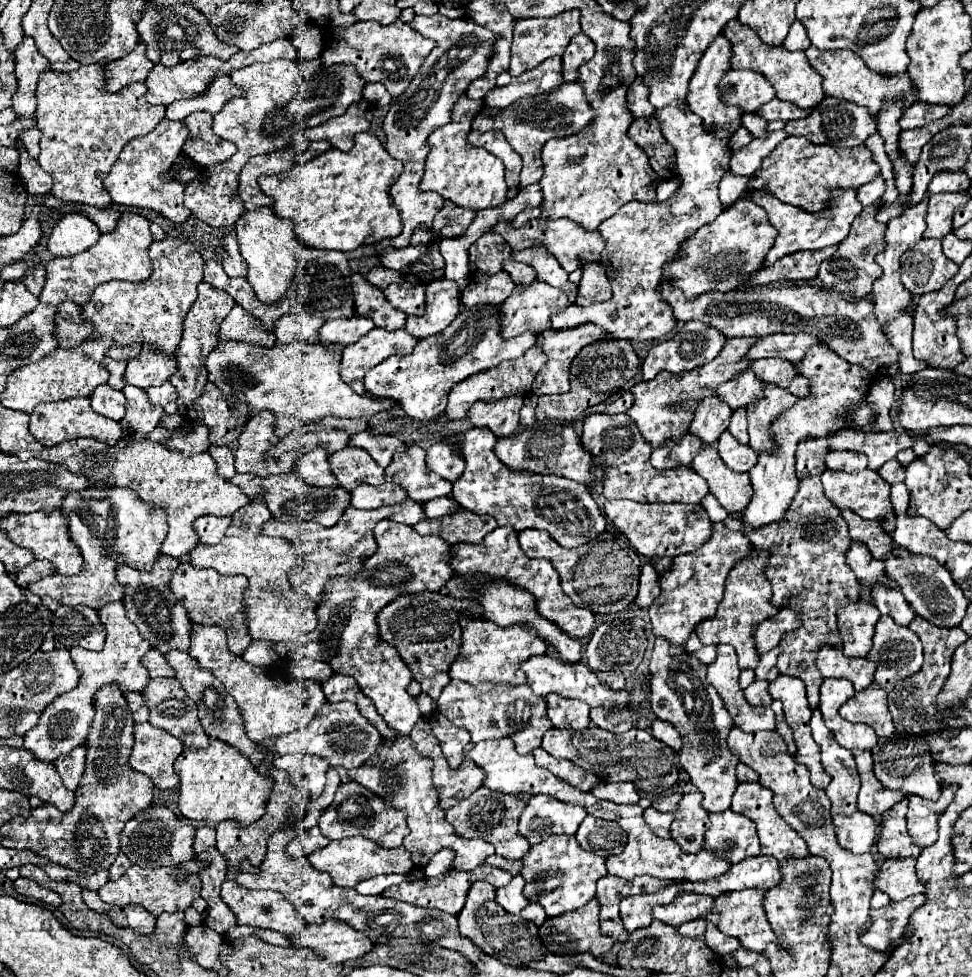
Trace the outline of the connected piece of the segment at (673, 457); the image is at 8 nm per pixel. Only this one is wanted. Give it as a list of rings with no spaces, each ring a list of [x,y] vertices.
[[[684,433],[678,441],[666,441],[662,443],[658,449],[652,451],[650,463],[656,469],[674,469],[680,465],[690,465],[692,457],[700,451],[702,441],[692,435],[692,433]]]

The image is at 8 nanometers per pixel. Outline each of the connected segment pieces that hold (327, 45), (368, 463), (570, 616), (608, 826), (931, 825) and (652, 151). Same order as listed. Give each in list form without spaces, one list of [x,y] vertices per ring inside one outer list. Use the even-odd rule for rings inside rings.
[[[396,19],[396,23],[382,25],[372,21],[358,21],[354,27],[348,29],[330,29],[324,33],[324,51],[322,51],[322,65],[330,67],[332,63],[354,63],[358,73],[366,81],[378,81],[382,83],[392,99],[398,99],[414,75],[418,73],[424,59],[430,55],[430,51],[436,47],[436,43],[418,31],[414,31],[408,23],[402,23]]]
[[[344,447],[330,453],[328,463],[336,481],[348,491],[358,487],[360,483],[378,485],[384,481],[384,469],[358,447]]]
[[[508,525],[496,527],[494,531],[490,531],[478,545],[468,545],[468,543],[452,545],[452,563],[450,565],[454,567],[456,575],[482,573],[482,575],[490,575],[490,577],[504,577],[510,583],[522,585],[522,589],[532,591],[532,595],[536,597],[536,607],[538,607],[540,615],[544,615],[546,619],[556,623],[566,635],[570,635],[574,639],[582,639],[592,631],[594,613],[590,609],[576,607],[570,601],[570,597],[564,595],[564,591],[560,587],[560,575],[548,559],[530,559],[522,553],[522,549],[518,547],[518,531],[514,531]]]
[[[586,815],[586,819],[576,831],[576,839],[586,851],[592,851],[600,857],[610,857],[624,851],[626,831],[622,831],[622,827],[618,827],[618,823],[614,821]]]
[[[942,787],[938,801],[928,801],[918,795],[908,797],[908,833],[918,847],[930,847],[938,839],[938,815],[952,803],[954,787]]]
[[[654,115],[634,119],[628,129],[628,135],[634,143],[638,143],[646,151],[652,169],[662,179],[674,177],[674,149],[664,139],[660,131],[660,121]]]

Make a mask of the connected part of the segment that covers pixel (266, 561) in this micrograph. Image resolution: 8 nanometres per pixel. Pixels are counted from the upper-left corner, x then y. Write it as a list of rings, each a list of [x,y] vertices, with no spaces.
[[[258,495],[252,499],[250,505],[238,509],[232,515],[232,523],[226,529],[226,535],[222,537],[222,541],[218,545],[206,545],[206,543],[198,543],[192,551],[190,551],[190,563],[196,569],[216,569],[222,575],[244,575],[250,585],[248,585],[248,595],[246,595],[246,617],[248,617],[248,629],[252,639],[268,639],[268,641],[296,641],[300,635],[306,635],[310,631],[314,631],[318,619],[316,619],[316,603],[310,603],[310,599],[298,591],[292,589],[290,585],[290,573],[298,567],[298,555],[294,551],[294,545],[284,539],[284,537],[268,537],[262,533],[262,525],[268,523],[272,519],[266,503],[264,503],[264,495]]]

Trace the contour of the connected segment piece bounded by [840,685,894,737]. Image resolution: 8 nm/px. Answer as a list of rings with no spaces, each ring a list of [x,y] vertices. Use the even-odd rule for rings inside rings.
[[[870,685],[868,689],[858,691],[840,707],[840,715],[846,721],[870,725],[878,737],[890,737],[894,733],[894,721],[890,719],[884,689],[872,689]]]

